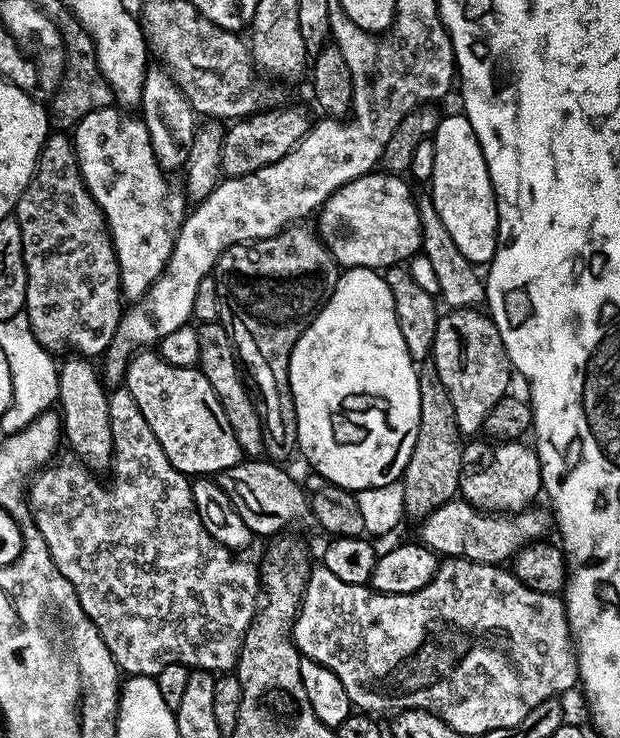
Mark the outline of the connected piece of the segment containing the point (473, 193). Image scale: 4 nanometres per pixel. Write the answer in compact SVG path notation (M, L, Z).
M463 114L445 115L436 128L432 145L434 170L430 195L438 210L438 218L442 218L446 230L450 230L450 238L454 238L458 250L473 266L487 265L496 253L496 227L500 225L500 214L488 163L480 149L474 126Z

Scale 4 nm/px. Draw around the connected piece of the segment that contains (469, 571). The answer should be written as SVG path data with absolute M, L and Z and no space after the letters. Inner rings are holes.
M448 558L437 567L436 577L430 581L422 590L411 592L410 594L398 594L397 596L388 596L384 592L373 592L371 587L362 584L347 584L342 582L342 578L334 578L334 574L330 574L330 570L326 570L323 564L316 565L316 568L307 573L304 585L304 593L301 598L299 609L296 613L295 623L291 627L292 641L300 652L301 657L306 660L318 662L322 667L328 669L338 676L338 682L342 684L347 698L351 700L353 707L359 711L370 714L370 706L378 704L374 700L382 700L386 698L388 702L396 700L404 700L412 694L418 694L422 690L430 688L430 682L434 680L436 688L438 688L438 678L442 678L446 672L450 670L458 670L460 664L474 652L488 652L498 656L502 662L506 662L506 666L490 666L490 672L494 676L500 676L502 680L508 676L504 676L504 672L514 672L516 676L520 676L522 680L526 680L524 684L528 684L530 692L526 692L524 700L526 706L538 706L540 703L559 697L561 693L568 689L575 689L578 684L578 665L576 663L576 653L574 651L574 637L571 628L568 627L568 613L564 610L564 601L559 595L551 592L539 592L538 590L529 590L522 582L518 582L518 578L513 576L507 567L497 566L495 564L479 564L473 560L462 560L459 558Z

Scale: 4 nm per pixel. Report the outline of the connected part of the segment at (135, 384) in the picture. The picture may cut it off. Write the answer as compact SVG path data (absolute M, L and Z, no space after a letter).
M155 351L142 352L130 361L126 391L138 402L138 411L144 408L142 418L148 416L146 420L152 420L150 430L156 428L154 438L160 436L159 440L164 440L161 448L168 448L166 458L172 456L171 460L180 464L179 471L188 468L185 476L189 478L204 478L241 463L240 443L209 377L200 373L199 367L170 366Z

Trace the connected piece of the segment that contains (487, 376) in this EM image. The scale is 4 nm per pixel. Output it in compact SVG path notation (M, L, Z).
M472 306L445 311L436 327L431 354L436 375L446 386L454 402L454 410L458 414L478 414L474 422L478 430L483 429L488 412L509 391L510 373L508 351L502 342L502 334L498 334L498 326L491 315L481 312Z

